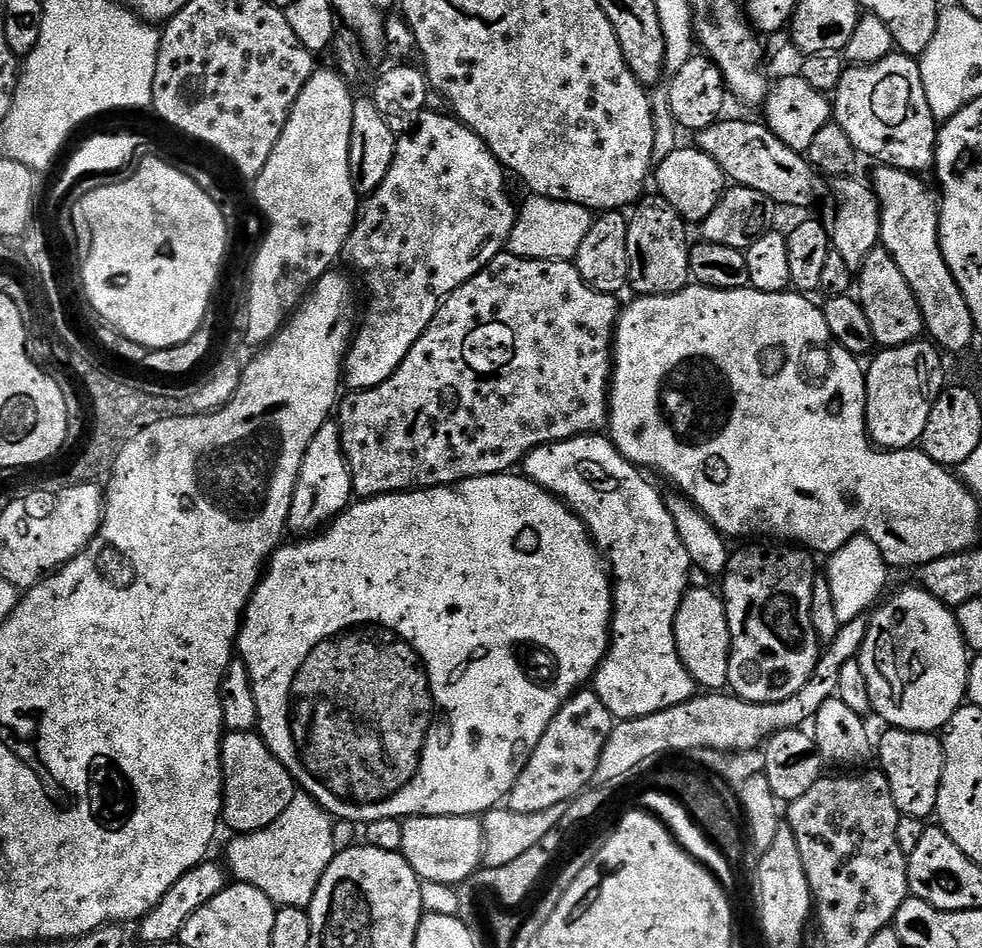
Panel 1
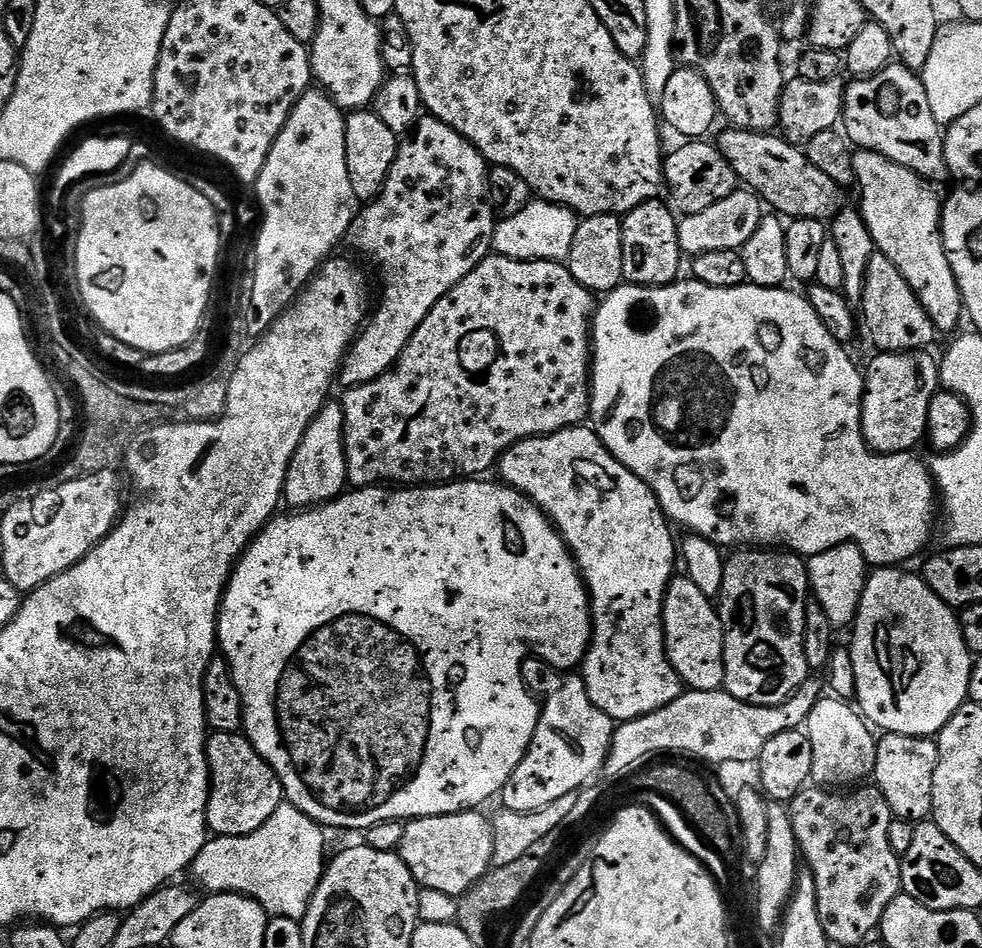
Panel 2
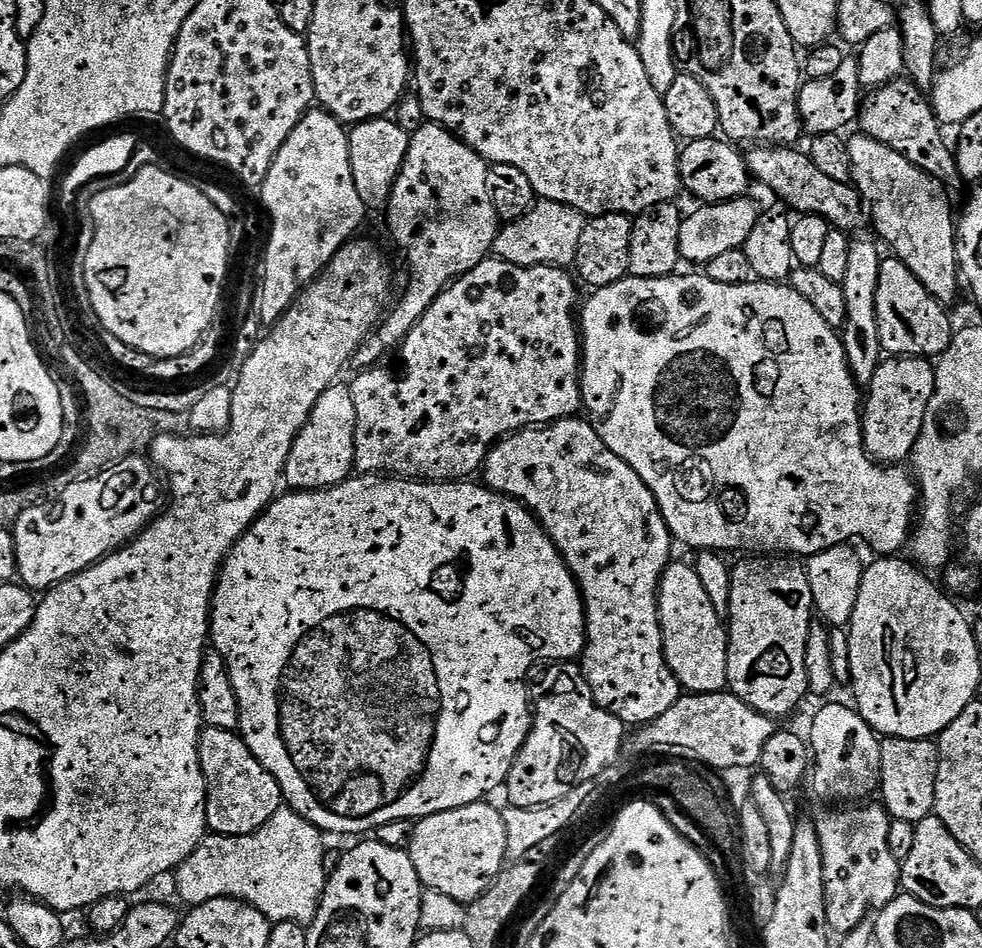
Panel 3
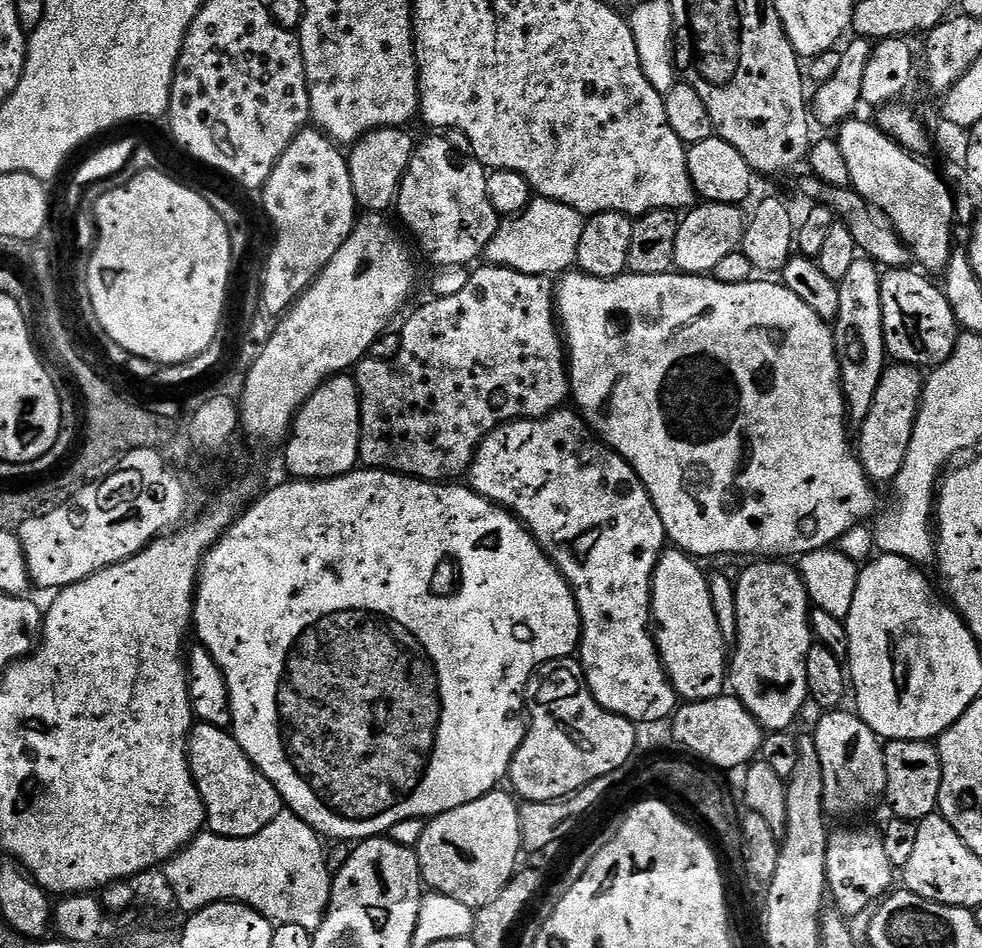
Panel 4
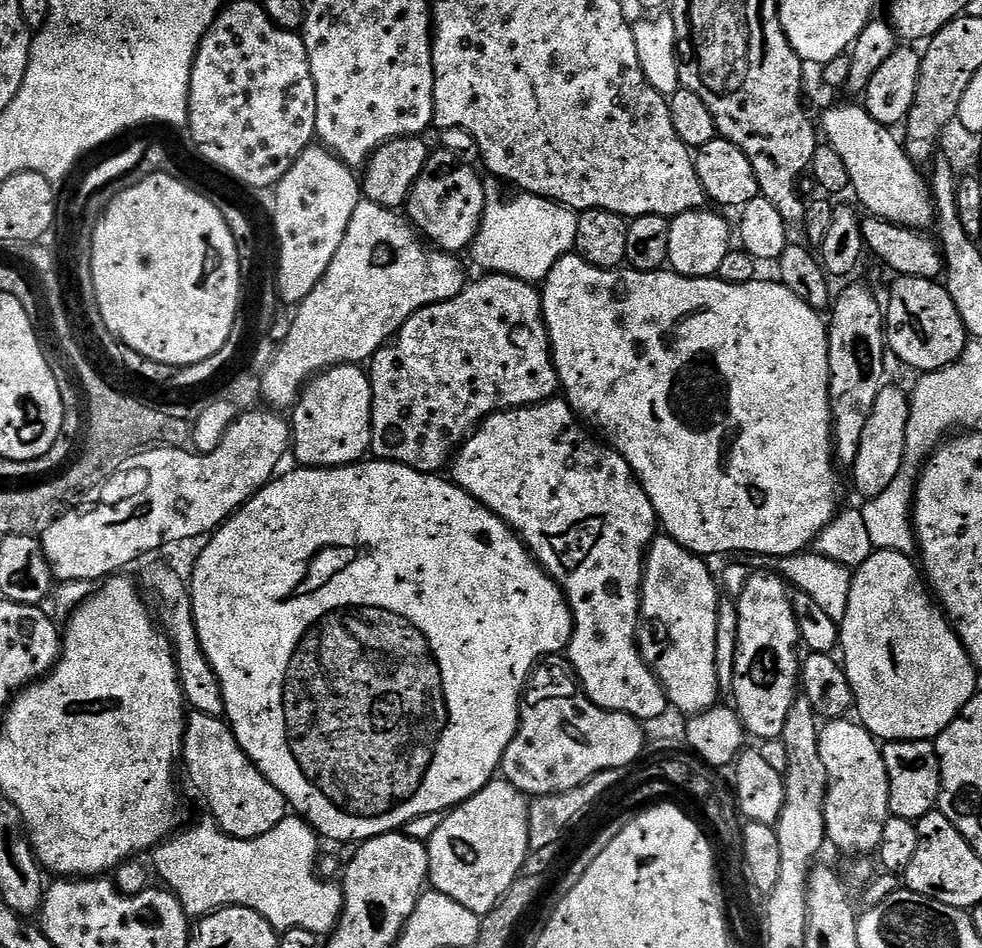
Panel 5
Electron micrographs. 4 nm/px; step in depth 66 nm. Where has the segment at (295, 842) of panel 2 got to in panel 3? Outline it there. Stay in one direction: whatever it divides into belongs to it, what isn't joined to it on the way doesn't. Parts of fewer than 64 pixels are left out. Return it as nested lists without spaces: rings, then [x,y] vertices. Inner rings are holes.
[[[281,806],[256,832],[244,836],[209,834],[174,873],[176,892],[182,899],[193,896],[196,904],[211,900],[242,900],[259,909],[271,923],[311,925],[326,896],[330,879],[324,869],[324,840],[320,829],[298,815],[291,806]]]

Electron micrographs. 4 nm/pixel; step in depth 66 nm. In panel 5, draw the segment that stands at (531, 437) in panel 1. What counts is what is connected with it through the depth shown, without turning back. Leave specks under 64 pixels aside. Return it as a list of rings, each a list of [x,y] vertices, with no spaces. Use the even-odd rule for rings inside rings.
[[[484,274],[481,277],[481,280],[473,279],[469,282],[462,290],[462,294],[458,294],[452,300],[447,300],[441,304],[431,304],[422,310],[418,310],[400,327],[391,347],[382,347],[373,354],[366,371],[368,381],[372,383],[372,446],[370,452],[375,459],[389,460],[395,464],[405,464],[419,472],[439,473],[449,467],[450,461],[455,457],[460,445],[489,416],[494,415],[496,412],[505,412],[511,408],[525,408],[531,404],[543,404],[544,401],[551,400],[557,395],[558,377],[548,339],[548,325],[544,323],[541,293],[537,289],[535,292],[532,289],[535,287],[529,281],[519,280],[513,276]]]

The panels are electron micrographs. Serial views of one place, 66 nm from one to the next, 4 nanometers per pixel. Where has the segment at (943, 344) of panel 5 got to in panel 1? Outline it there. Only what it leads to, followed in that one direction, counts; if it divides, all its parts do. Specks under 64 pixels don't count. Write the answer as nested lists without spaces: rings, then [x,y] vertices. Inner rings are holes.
[[[882,246],[869,254],[858,269],[858,299],[862,310],[866,310],[866,319],[870,321],[870,330],[874,330],[876,344],[881,349],[893,348],[919,340],[925,335],[924,315],[906,282],[902,270],[894,258]]]

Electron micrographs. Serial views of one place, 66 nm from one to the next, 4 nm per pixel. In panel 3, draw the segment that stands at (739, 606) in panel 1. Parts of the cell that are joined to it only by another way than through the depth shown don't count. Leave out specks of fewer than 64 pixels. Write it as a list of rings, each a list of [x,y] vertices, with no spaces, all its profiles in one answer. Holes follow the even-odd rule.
[[[756,554],[732,568],[728,629],[728,688],[754,710],[773,718],[788,716],[809,695],[806,674],[808,632],[814,623],[807,567],[784,554]]]

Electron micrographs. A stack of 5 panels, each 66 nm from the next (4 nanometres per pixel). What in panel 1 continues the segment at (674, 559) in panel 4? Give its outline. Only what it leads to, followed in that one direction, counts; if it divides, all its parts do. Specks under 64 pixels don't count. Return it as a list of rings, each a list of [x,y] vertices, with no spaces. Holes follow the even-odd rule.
[[[689,587],[678,606],[674,622],[676,648],[686,670],[704,690],[724,690],[728,688],[728,663],[732,639],[728,629],[728,619],[723,599],[708,588]]]

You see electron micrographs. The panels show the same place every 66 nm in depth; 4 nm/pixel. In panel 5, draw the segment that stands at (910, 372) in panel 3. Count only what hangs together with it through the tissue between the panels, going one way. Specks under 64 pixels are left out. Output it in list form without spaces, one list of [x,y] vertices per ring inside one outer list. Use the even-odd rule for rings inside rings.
[[[885,386],[878,394],[878,402],[866,422],[866,430],[860,436],[860,446],[856,450],[854,463],[856,463],[856,484],[867,494],[881,492],[892,481],[893,476],[900,471],[904,461],[904,447],[906,446],[906,422],[910,418],[910,396],[907,391],[900,388]]]

